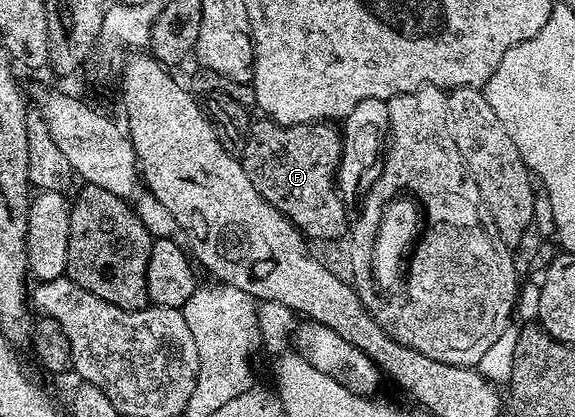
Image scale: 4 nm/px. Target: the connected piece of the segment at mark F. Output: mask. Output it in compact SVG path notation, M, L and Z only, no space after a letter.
M257 118L251 122L240 158L256 191L306 238L312 241L343 240L349 234L350 216L346 213L347 204L337 191L337 164L328 163L327 155L318 153L314 146L322 141L322 129L321 124L282 127L268 118Z

